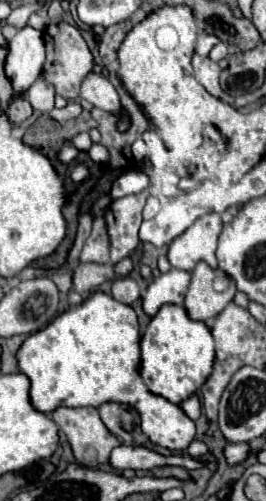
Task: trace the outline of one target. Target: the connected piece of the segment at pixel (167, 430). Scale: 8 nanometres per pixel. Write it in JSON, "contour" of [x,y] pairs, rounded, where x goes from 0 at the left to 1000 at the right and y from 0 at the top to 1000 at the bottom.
{"contour":[[[391,583],[346,587],[301,611],[211,631],[165,659],[113,667],[75,691],[68,739],[113,754],[128,818],[195,826],[211,814],[376,810],[391,802],[489,806],[534,834],[534,858],[571,886],[692,902],[729,878],[729,842],[669,806],[549,778],[526,747],[526,655],[511,623]]]}

